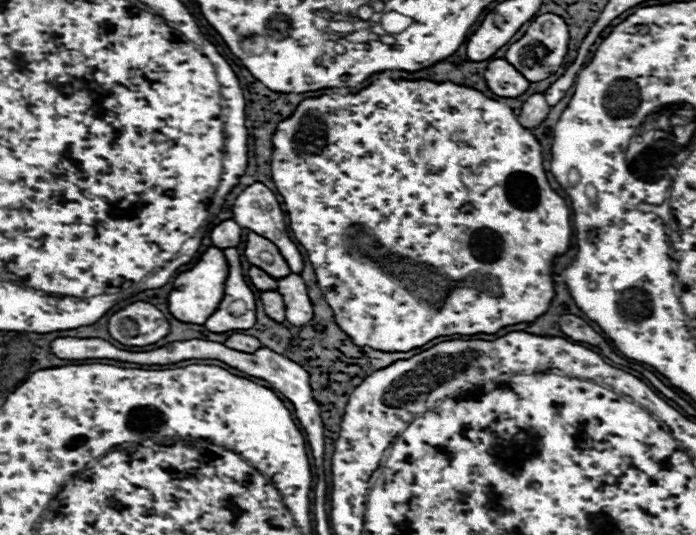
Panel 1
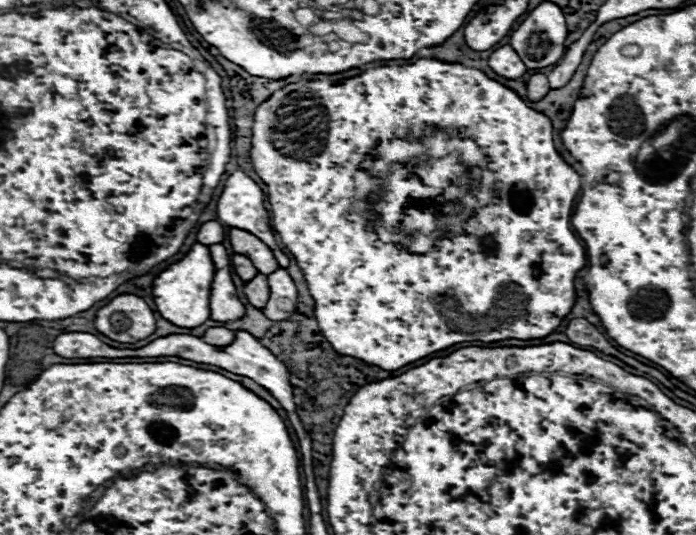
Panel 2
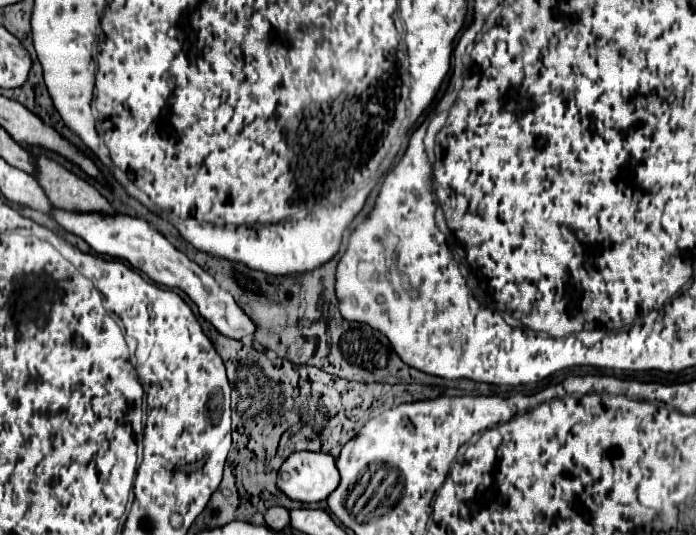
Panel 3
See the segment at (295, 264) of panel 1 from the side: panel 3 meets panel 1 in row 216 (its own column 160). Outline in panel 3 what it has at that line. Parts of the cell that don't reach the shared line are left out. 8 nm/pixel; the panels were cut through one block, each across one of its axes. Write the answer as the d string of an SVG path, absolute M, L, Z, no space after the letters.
M54 210L54 220L66 228L68 232L80 236L88 242L88 246L96 254L106 254L112 258L128 260L136 270L144 272L150 280L156 284L178 288L182 290L200 310L200 316L208 320L220 334L232 340L244 340L246 336L252 336L256 332L254 322L248 318L248 314L236 304L236 300L218 286L218 282L204 272L196 262L186 258L180 250L176 250L158 230L154 230L146 220L114 214L114 216L102 216L102 214L70 214L66 210Z

